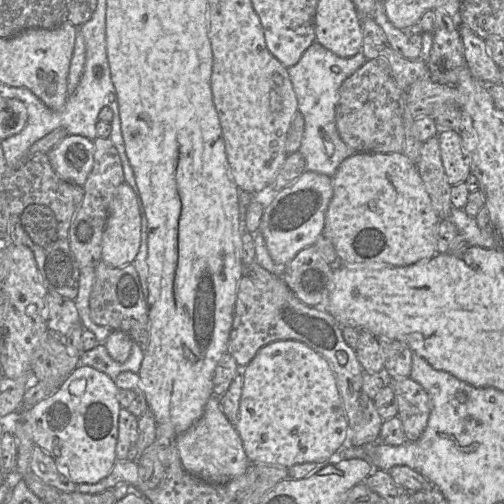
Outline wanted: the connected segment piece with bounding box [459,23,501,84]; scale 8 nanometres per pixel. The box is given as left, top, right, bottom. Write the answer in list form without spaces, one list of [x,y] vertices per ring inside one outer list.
[[[459,23],[459,33],[470,73],[485,84],[499,84],[500,68],[493,61],[485,40],[461,23]]]

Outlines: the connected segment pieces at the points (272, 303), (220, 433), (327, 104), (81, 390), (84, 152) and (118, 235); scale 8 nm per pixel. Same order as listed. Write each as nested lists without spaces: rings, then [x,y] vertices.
[[[242,275],[237,288],[237,298],[227,352],[235,358],[239,368],[245,368],[263,346],[276,340],[298,340],[311,347],[324,357],[335,375],[336,384],[347,413],[350,438],[351,429],[359,423],[359,397],[364,370],[357,358],[356,350],[345,342],[342,327],[335,316],[325,308],[309,306],[300,301],[280,275],[272,277],[267,282],[252,281],[247,276]]]
[[[216,396],[208,400],[202,417],[187,431],[178,435],[177,447],[184,470],[193,477],[213,485],[230,482],[244,474],[251,464],[235,426],[223,413]]]
[[[314,42],[294,66],[287,68],[297,102],[304,118],[304,134],[299,148],[306,162],[306,170],[332,177],[343,160],[356,153],[340,137],[336,126],[336,104],[342,83],[358,70],[366,57],[360,51],[349,58],[341,58]]]
[[[79,364],[56,393],[33,406],[18,409],[17,413],[21,415],[19,421],[29,423],[35,445],[43,448],[55,460],[57,467],[66,477],[76,484],[94,484],[107,477],[117,460],[116,445],[120,409],[118,389],[114,380],[104,372]]]
[[[68,134],[47,156],[52,169],[61,179],[83,186],[93,168],[94,141]]]
[[[127,183],[116,190],[102,236],[101,260],[112,267],[133,264],[141,243],[141,217]]]

